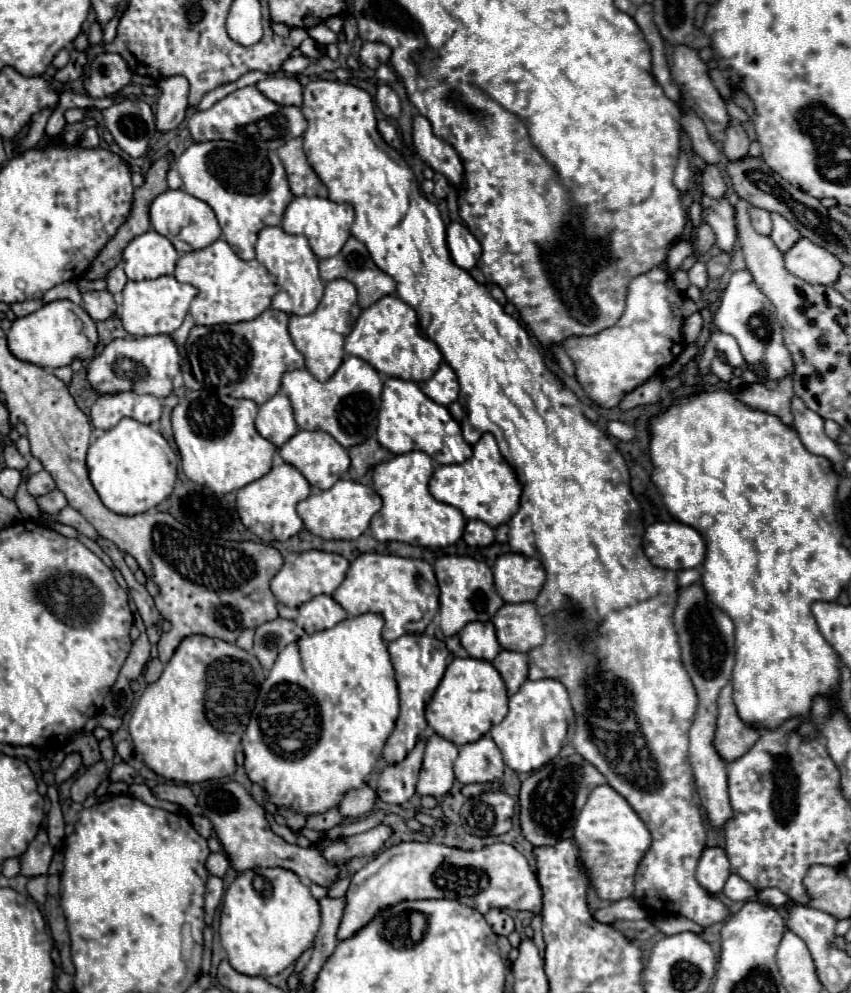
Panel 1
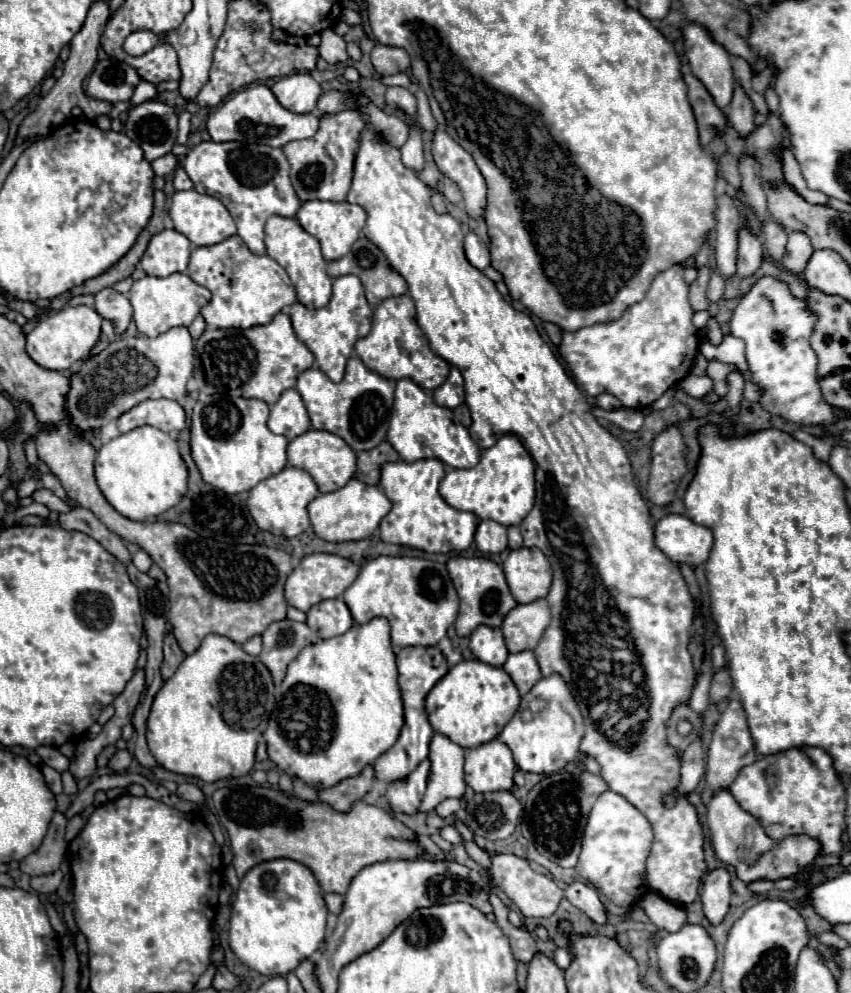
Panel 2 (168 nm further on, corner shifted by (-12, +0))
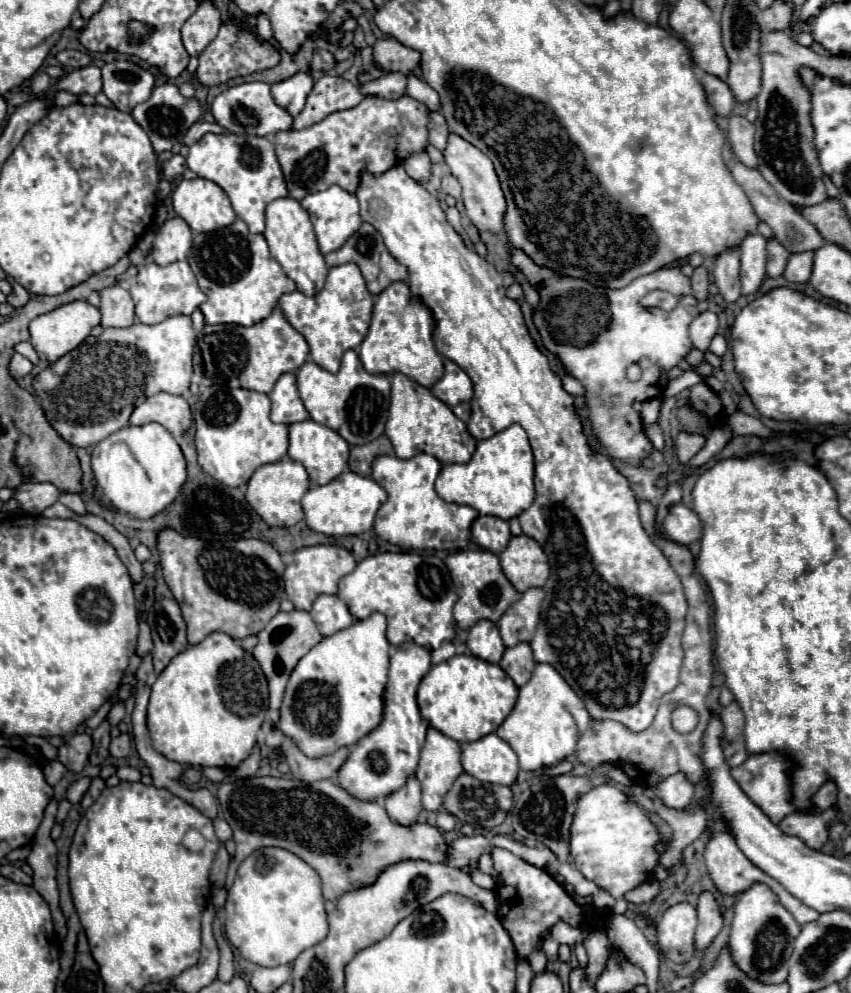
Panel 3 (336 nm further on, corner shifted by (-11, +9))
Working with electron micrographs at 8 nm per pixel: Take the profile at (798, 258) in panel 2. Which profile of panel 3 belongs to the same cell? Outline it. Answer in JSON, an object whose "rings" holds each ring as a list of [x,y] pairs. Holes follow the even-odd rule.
{"rings":[[[800,251],[800,253],[790,253],[786,269],[784,269],[784,277],[792,283],[802,283],[810,279],[810,271],[812,271],[812,259],[814,259],[814,251]]]}

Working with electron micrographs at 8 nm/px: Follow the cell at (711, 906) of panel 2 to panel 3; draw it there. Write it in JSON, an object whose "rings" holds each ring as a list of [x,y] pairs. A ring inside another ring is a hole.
{"rings":[[[702,891],[698,897],[698,929],[696,929],[696,947],[706,949],[722,929],[722,911],[716,897],[710,891]]]}

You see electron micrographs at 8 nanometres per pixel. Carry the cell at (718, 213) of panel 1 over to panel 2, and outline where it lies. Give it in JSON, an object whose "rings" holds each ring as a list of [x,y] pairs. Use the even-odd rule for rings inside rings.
{"rings":[[[739,228],[739,254],[737,254],[737,276],[749,278],[763,264],[763,242],[753,236],[747,228]]]}

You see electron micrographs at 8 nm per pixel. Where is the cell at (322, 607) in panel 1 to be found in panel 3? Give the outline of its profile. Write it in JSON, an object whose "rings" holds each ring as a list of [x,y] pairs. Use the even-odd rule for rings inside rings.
{"rings":[[[320,595],[310,609],[310,617],[324,637],[344,627],[350,627],[350,623],[354,621],[346,603],[338,595]]]}

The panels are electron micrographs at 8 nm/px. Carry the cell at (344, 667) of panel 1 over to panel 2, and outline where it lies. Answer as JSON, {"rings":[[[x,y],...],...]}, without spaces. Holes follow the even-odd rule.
{"rings":[[[373,618],[367,624],[353,624],[345,634],[329,638],[329,640],[321,640],[317,644],[311,644],[307,648],[303,648],[303,652],[299,652],[299,656],[289,664],[287,676],[283,680],[283,684],[277,688],[275,692],[275,710],[269,718],[269,726],[263,732],[265,740],[267,740],[267,752],[269,752],[269,760],[275,762],[275,766],[283,772],[287,772],[289,776],[299,776],[303,782],[307,782],[309,786],[333,786],[343,778],[349,776],[357,776],[363,766],[373,764],[375,758],[379,758],[385,750],[389,750],[399,732],[403,728],[403,702],[401,702],[401,692],[399,692],[399,684],[397,684],[397,664],[395,664],[395,654],[391,648],[391,638],[389,638],[389,622],[385,618]]]}

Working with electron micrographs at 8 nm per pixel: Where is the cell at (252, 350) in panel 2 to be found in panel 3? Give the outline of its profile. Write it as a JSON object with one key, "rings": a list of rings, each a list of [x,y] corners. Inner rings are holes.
{"rings":[[[280,307],[252,327],[204,325],[198,333],[198,345],[208,377],[224,379],[230,387],[242,387],[260,393],[270,393],[280,375],[298,371],[308,361],[310,353],[306,339],[288,323]]]}

